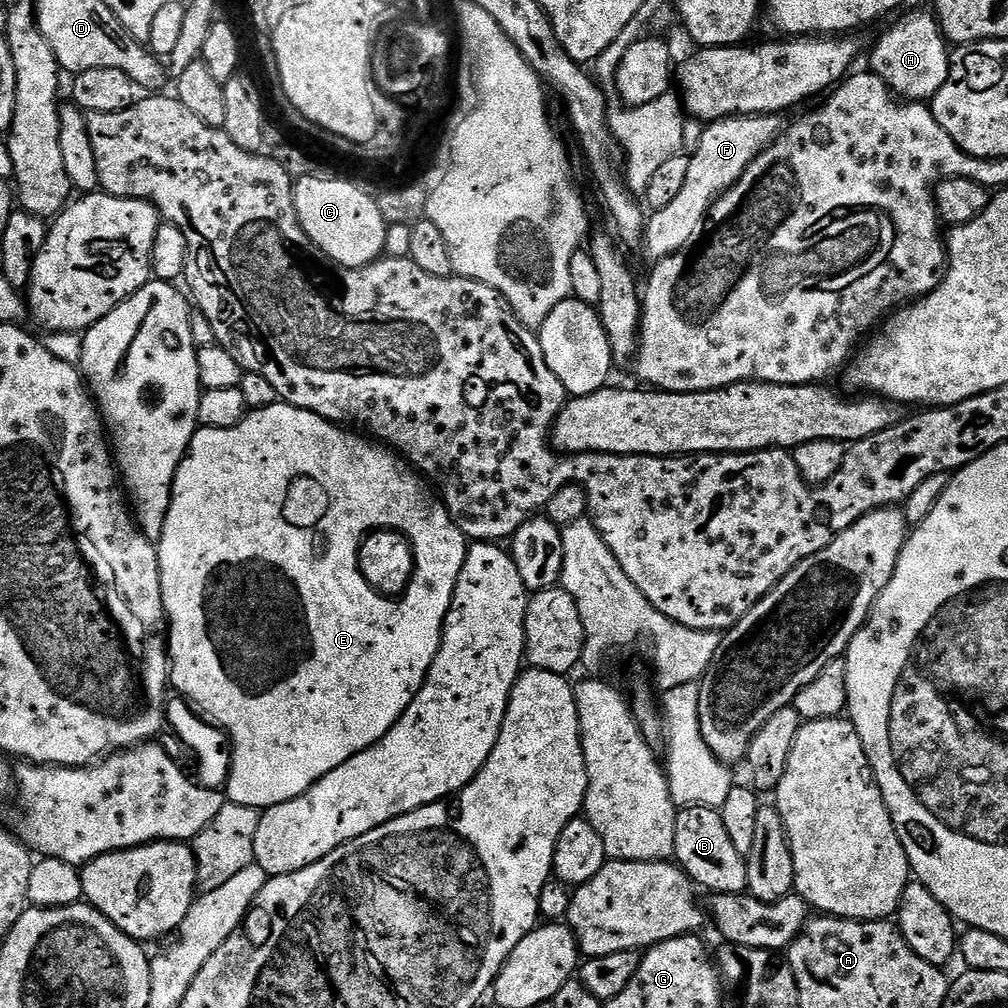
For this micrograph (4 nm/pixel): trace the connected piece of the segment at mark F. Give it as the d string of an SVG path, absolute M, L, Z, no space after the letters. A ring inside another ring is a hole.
M779 115L775 116L729 116L727 120L711 121L703 129L701 141L690 156L690 170L686 173L686 182L682 186L682 191L678 193L678 198L674 198L674 202L670 202L670 206L666 206L662 210L652 212L648 216L648 229L644 235L642 245L643 251L648 251L653 256L653 261L659 262L668 256L672 256L676 252L683 251L689 244L699 235L704 221L708 219L709 210L715 206L716 199L723 196L725 192L729 192L738 182L738 178L742 178L742 174L750 166L750 162L754 162L760 154L762 154L772 143L780 137L780 133L784 131L786 124Z

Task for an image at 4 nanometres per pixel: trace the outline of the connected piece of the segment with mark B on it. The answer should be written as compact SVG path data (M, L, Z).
M681 808L676 814L674 826L675 863L688 875L693 885L709 888L709 893L748 892L748 862L738 854L730 834L726 834L719 811L715 808Z

